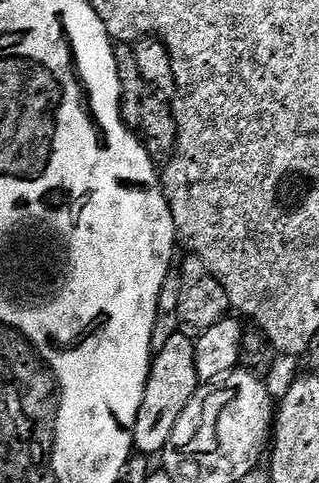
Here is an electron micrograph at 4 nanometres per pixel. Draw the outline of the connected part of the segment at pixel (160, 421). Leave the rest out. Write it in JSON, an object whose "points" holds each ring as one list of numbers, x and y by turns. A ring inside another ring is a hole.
{"points":[[179,332,153,354,150,374,142,386,142,402,134,414,134,449,139,454,161,454,172,439,172,431,176,431,176,423,180,423,180,415,184,415,184,407,200,387,194,343,195,338]]}

